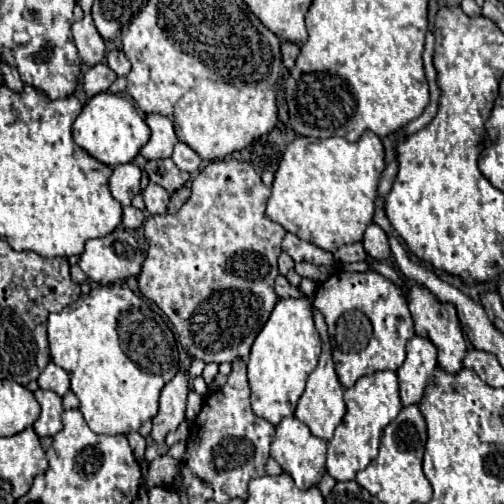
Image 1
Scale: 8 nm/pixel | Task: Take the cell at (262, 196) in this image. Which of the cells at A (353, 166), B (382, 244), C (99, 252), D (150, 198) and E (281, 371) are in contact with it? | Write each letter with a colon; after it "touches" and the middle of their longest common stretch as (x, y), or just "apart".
A: touches (269, 217)
B: apart
C: touches (142, 265)
D: touches (157, 214)
E: touches (261, 328)

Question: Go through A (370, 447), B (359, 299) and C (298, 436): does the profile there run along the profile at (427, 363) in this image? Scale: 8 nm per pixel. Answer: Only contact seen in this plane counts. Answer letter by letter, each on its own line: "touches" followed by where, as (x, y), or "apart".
A: touches (398, 389)
B: touches (405, 353)
C: apart

